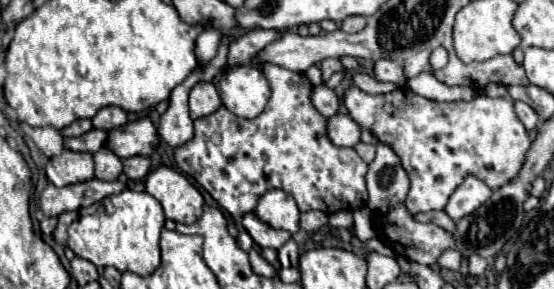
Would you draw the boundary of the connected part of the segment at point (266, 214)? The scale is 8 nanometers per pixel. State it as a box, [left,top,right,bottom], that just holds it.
[255,191,299,235]

